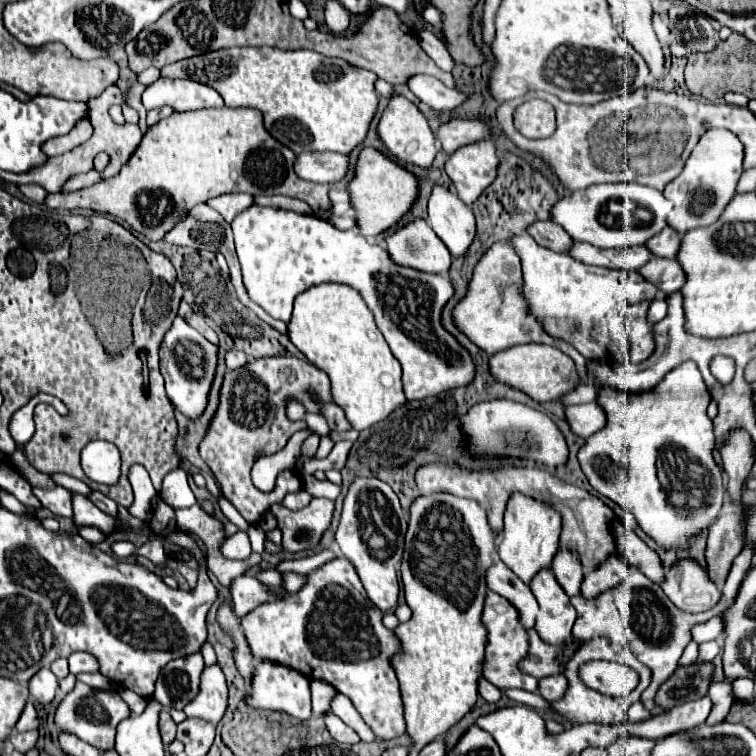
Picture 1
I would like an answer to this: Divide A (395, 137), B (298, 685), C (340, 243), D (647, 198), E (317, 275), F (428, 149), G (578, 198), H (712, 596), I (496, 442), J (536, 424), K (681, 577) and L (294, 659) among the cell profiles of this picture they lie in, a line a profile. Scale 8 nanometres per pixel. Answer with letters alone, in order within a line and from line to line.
A F
B
C E
D G
H K
I J
L

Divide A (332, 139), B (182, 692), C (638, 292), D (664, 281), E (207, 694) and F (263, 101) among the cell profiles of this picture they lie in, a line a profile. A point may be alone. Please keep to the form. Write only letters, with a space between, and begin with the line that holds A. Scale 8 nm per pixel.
A F
B
C
D
E

